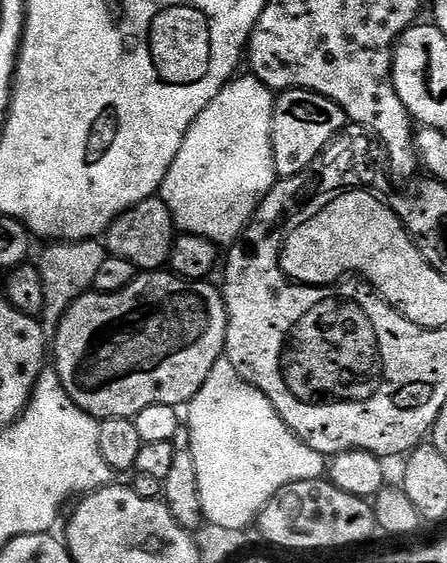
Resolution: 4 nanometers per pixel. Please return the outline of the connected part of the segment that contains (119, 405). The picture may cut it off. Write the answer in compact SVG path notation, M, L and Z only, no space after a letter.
M146 271L135 277L131 285L119 293L96 293L93 291L83 293L77 301L70 304L68 312L57 322L58 334L55 337L53 334L52 337L52 365L70 398L85 413L90 413L99 419L108 417L133 419L140 411L144 411L144 407L152 407L156 403L182 407L190 402L208 379L214 364L223 360L226 347L226 301L222 297L221 288L217 284L210 284L209 280L189 281L183 277L177 277L175 273L169 271Z

